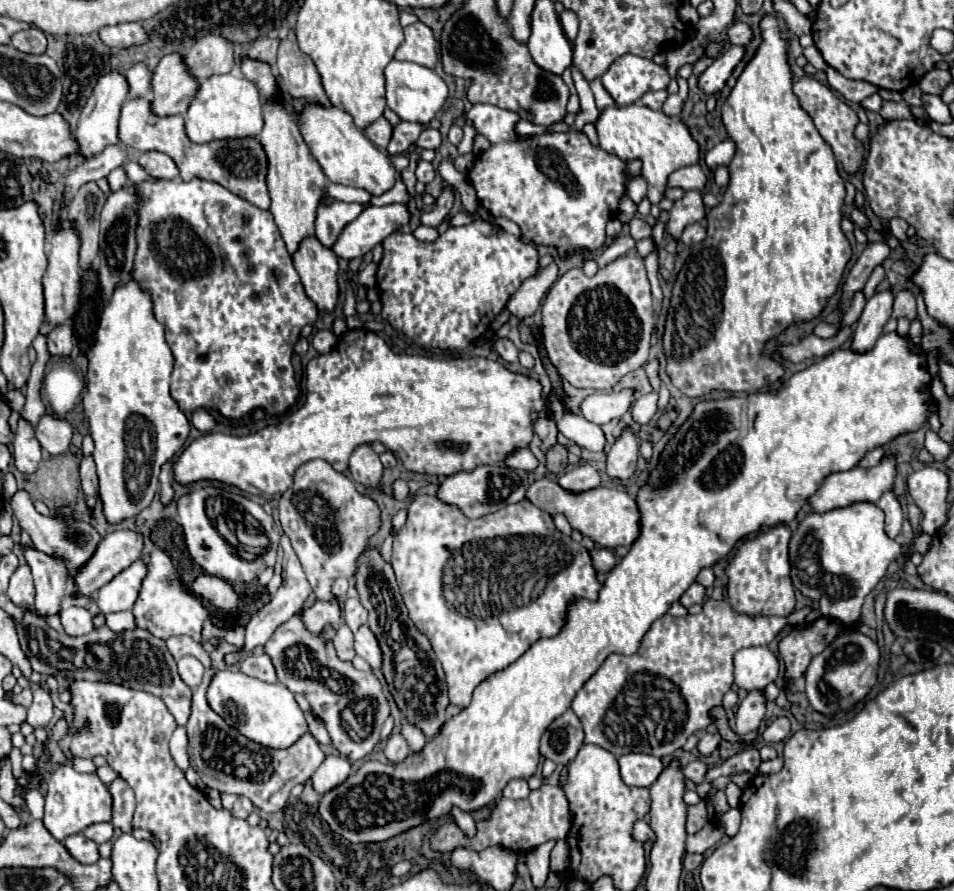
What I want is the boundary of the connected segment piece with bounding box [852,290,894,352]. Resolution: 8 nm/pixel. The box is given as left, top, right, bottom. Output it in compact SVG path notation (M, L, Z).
M880 290L866 302L866 308L854 330L852 350L866 352L876 344L884 324L892 316L892 302L894 302L894 294L890 290Z

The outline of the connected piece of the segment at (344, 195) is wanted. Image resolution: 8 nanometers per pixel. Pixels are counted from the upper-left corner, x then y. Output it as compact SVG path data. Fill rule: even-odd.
M328 182L326 184L326 190L324 190L324 196L330 198L330 200L342 200L342 202L370 202L372 194L370 192L364 192L362 188L352 188L352 186L344 186L344 184L332 184Z

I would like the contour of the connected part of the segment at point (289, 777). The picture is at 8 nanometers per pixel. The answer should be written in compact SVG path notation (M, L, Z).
M206 670L202 684L192 696L192 714L186 724L192 764L208 788L220 794L238 794L252 800L252 804L264 812L278 812L284 808L290 790L296 784L304 784L316 768L324 762L324 752L320 750L316 738L306 732L290 748L274 750L244 738L238 730L230 728L206 702L206 688L210 684L212 670Z

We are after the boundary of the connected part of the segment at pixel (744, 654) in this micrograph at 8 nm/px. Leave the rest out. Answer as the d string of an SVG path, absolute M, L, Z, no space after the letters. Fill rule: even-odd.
M744 648L734 654L734 682L744 690L772 684L780 674L780 662L768 648Z

